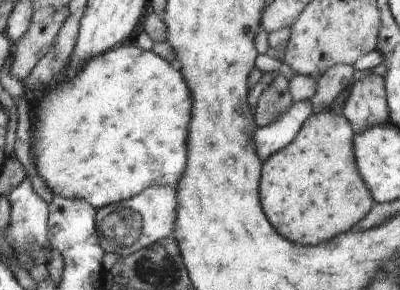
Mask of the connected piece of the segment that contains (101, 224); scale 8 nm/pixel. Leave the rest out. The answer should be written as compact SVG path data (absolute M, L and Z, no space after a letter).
M154 186L147 187L134 198L103 206L95 215L99 244L106 252L115 253L123 258L164 238L170 238L175 234L177 205L178 195L175 188Z

